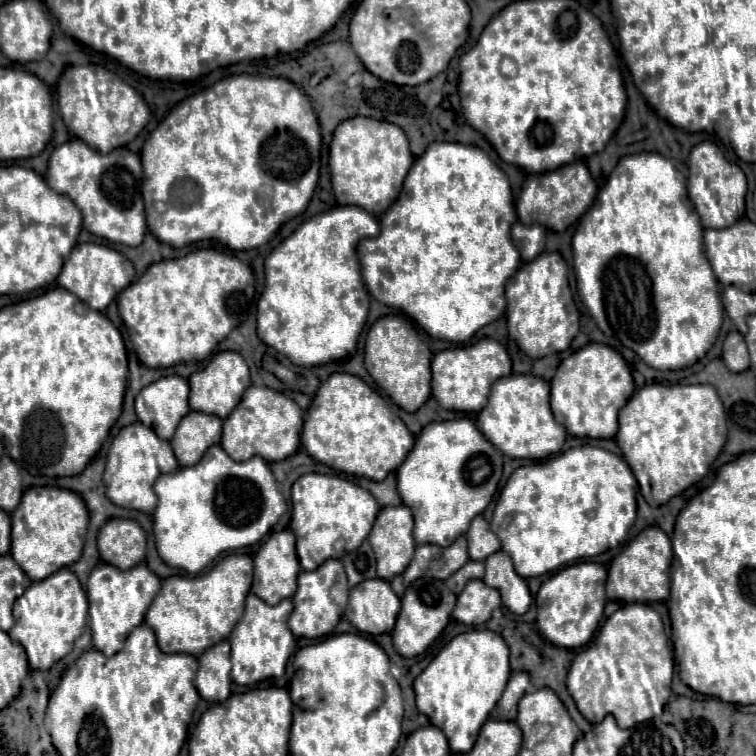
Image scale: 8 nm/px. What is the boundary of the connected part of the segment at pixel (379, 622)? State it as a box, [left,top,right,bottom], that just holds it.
[345,578,401,636]

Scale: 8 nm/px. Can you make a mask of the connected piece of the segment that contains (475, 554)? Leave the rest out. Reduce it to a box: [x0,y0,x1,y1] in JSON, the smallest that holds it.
[465,516,501,562]

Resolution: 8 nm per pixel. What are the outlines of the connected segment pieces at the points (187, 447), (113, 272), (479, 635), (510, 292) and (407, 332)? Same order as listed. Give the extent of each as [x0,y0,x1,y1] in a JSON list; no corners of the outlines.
[[171,412,223,466],[57,244,135,312],[415,630,509,754],[505,252,579,358],[365,316,431,412]]

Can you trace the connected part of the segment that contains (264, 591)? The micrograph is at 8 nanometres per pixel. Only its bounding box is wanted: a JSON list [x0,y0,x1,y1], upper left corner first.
[251,530,301,604]

